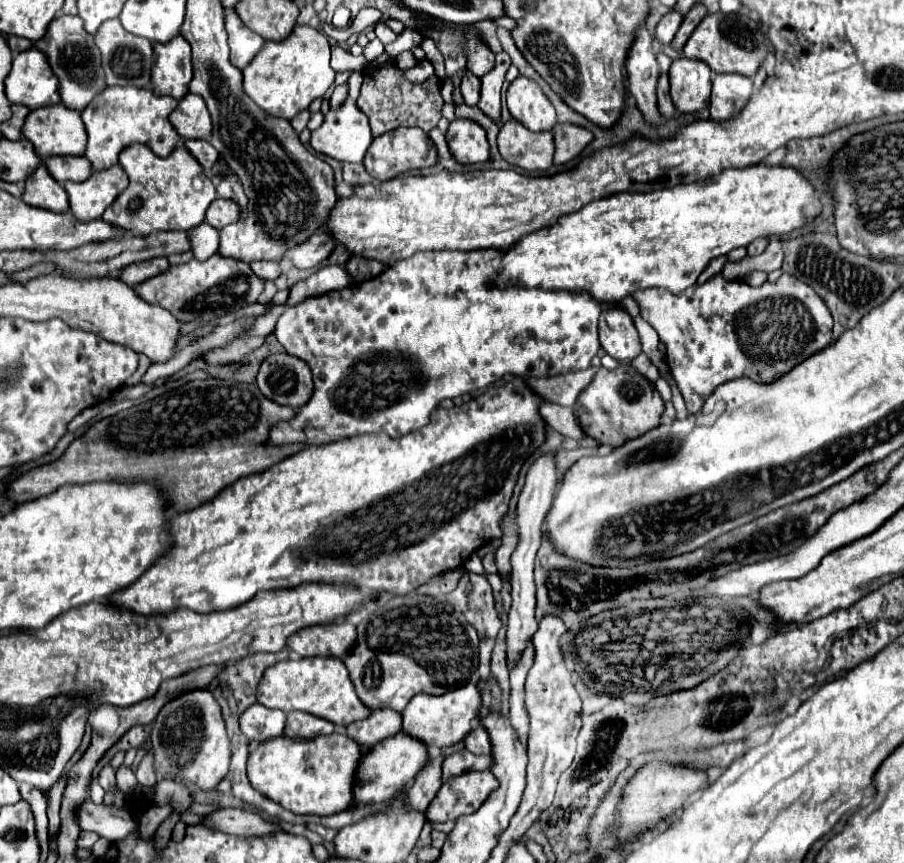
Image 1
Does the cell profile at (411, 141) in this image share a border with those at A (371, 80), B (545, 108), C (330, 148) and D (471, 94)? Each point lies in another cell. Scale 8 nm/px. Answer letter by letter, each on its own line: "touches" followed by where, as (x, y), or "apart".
A: touches (400, 127)
B: apart
C: touches (368, 150)
D: apart

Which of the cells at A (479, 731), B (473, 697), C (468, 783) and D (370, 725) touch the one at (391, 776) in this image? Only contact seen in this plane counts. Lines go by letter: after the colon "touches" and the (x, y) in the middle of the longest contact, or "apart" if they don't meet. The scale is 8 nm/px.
A: apart
B: touches (416, 738)
C: apart
D: touches (382, 739)

